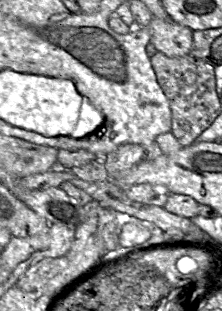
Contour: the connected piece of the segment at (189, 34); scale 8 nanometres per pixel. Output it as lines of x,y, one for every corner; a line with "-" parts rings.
152,17
148,25
150,43
158,52
168,57
190,55
193,44
193,31
173,20

